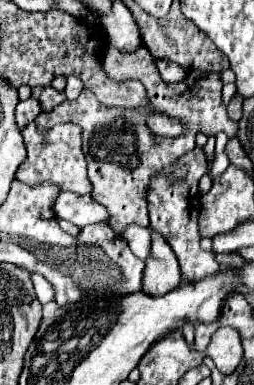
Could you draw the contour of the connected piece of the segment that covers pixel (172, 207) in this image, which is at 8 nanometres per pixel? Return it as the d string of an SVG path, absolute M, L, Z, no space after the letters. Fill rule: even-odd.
M195 147L193 151L185 153L181 157L181 165L187 167L187 175L181 179L173 179L171 175L161 175L151 181L147 201L149 201L149 219L151 229L159 233L175 251L183 281L195 283L203 277L211 277L221 271L219 263L215 261L213 253L207 253L199 247L199 231L197 231L197 215L199 215L199 179L207 173L207 157L201 147Z

